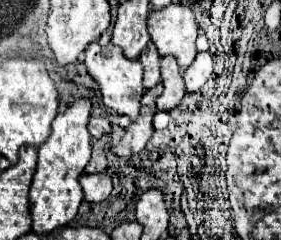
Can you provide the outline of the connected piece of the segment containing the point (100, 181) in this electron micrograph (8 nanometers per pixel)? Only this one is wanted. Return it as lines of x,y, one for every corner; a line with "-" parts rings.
83,173
79,179
83,191
85,191
85,199
91,203
99,203
103,199
109,197
113,183
111,183
111,175
109,173

